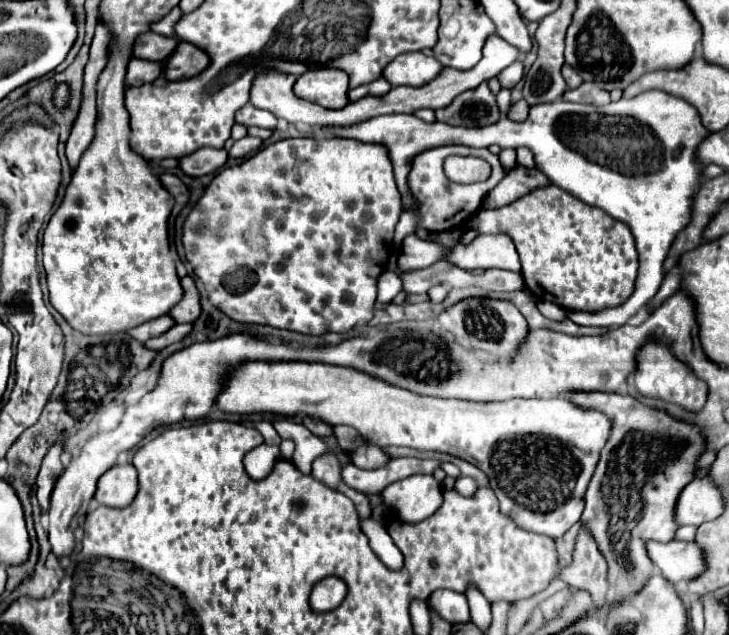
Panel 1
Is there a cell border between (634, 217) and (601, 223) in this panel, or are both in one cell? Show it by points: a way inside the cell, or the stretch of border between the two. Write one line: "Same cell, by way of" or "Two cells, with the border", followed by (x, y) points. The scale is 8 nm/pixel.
Two cells, with the border (573, 196), (586, 204), (602, 208), (610, 216), (628, 224), (634, 235), (639, 257)

